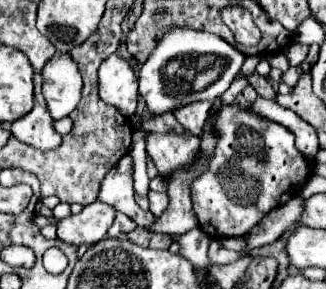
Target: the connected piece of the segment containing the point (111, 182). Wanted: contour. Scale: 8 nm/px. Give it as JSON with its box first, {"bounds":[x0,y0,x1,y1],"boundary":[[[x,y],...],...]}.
{"bounds":[100,156,156,228],"boundary":[[[124,156],[112,172],[104,178],[100,186],[100,200],[114,206],[118,212],[128,214],[138,226],[150,228],[156,222],[156,216],[150,210],[142,210],[134,202],[134,188],[132,188],[132,158]]]}

